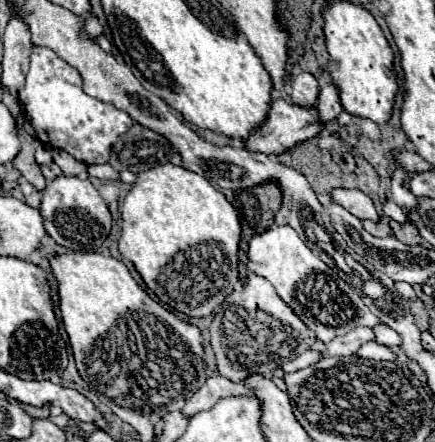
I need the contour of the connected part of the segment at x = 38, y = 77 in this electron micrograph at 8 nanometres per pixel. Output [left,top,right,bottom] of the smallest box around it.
[18,47,134,165]

